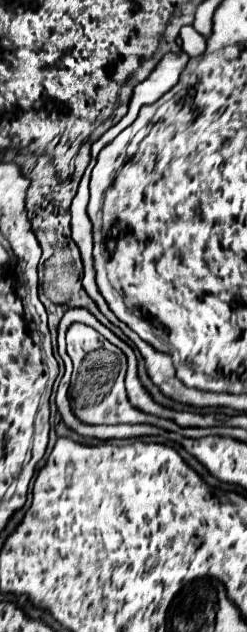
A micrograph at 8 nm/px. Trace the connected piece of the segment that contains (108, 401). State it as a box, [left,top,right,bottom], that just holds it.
[67,323,209,439]

